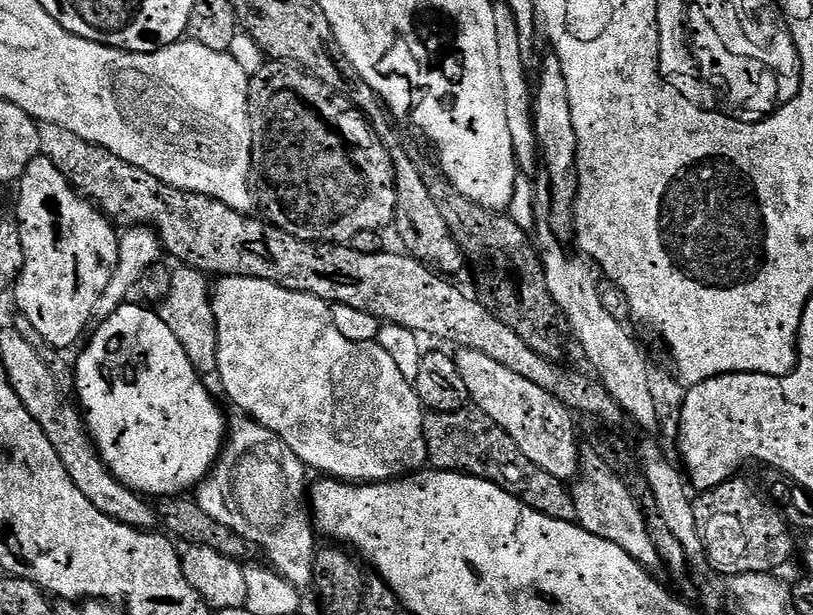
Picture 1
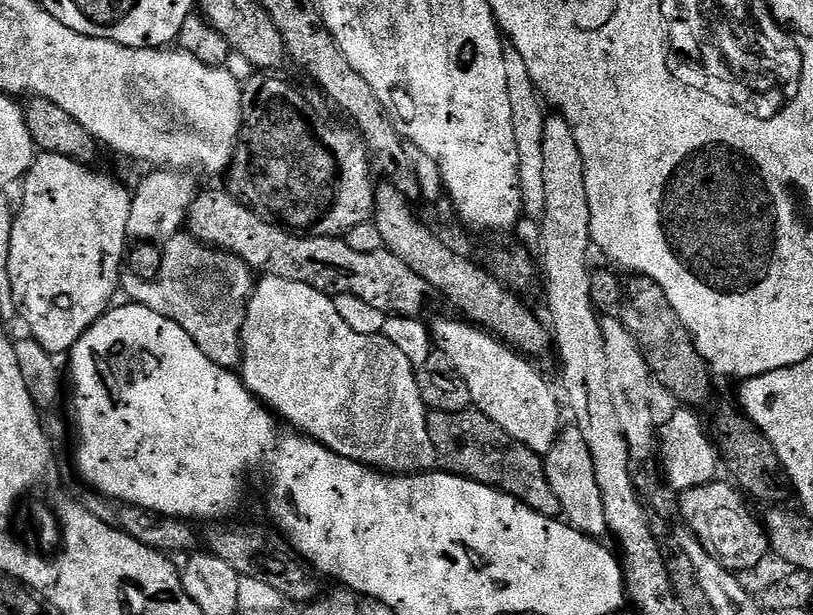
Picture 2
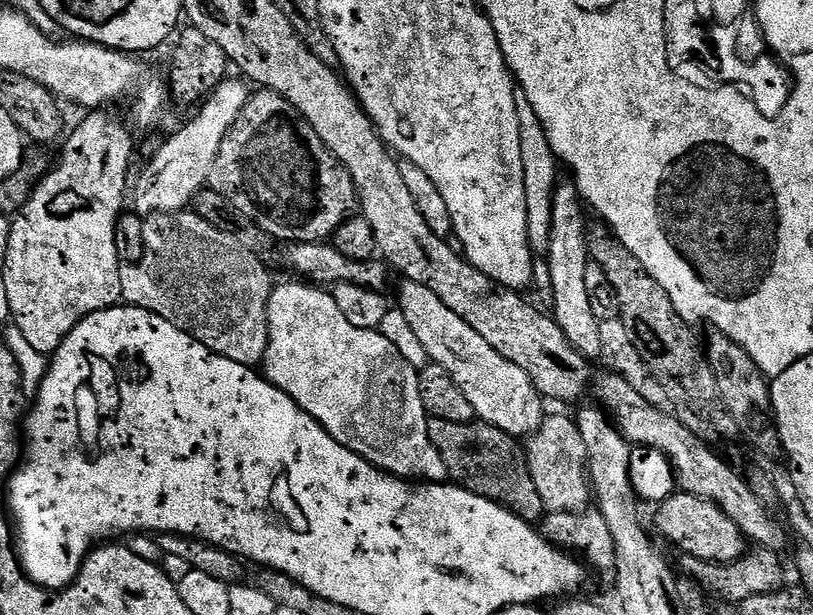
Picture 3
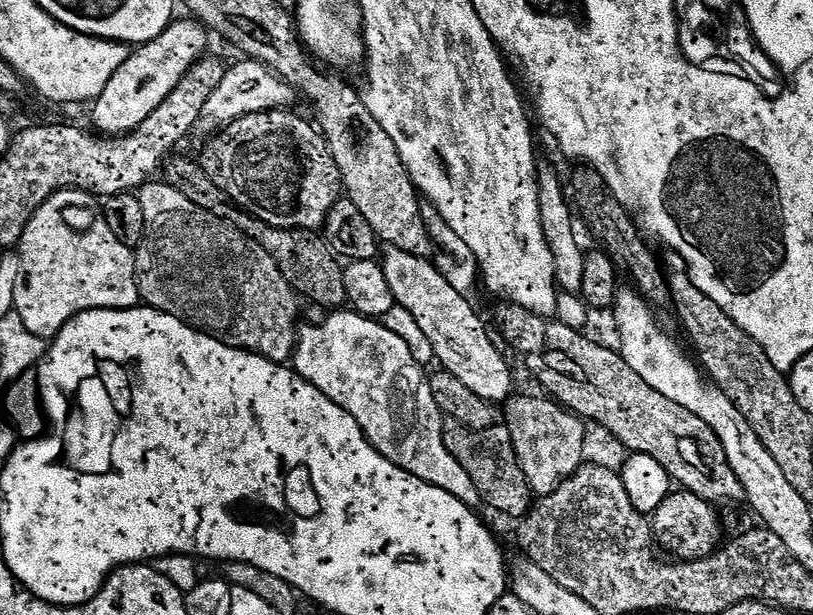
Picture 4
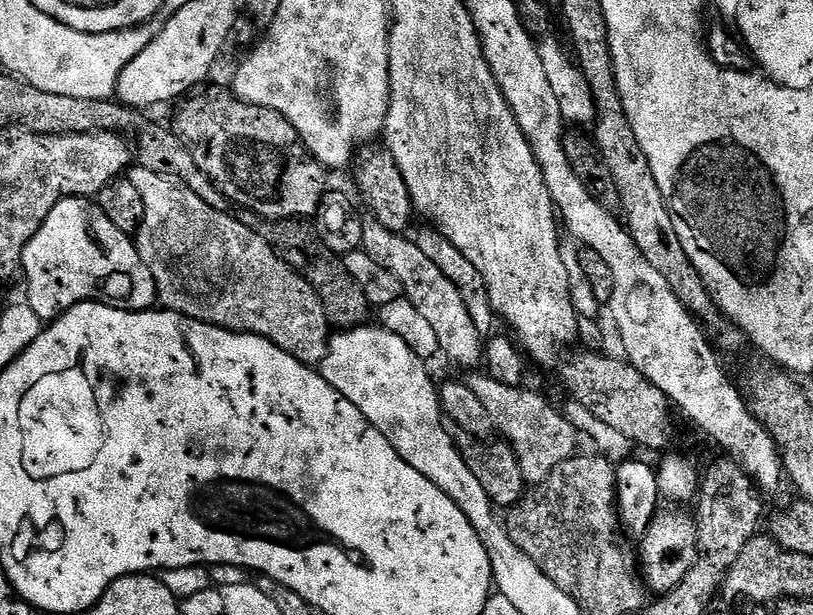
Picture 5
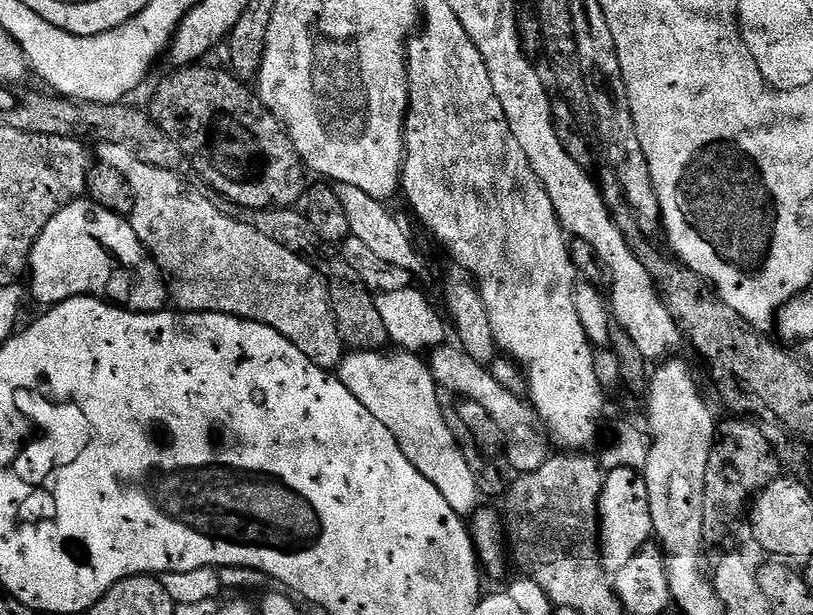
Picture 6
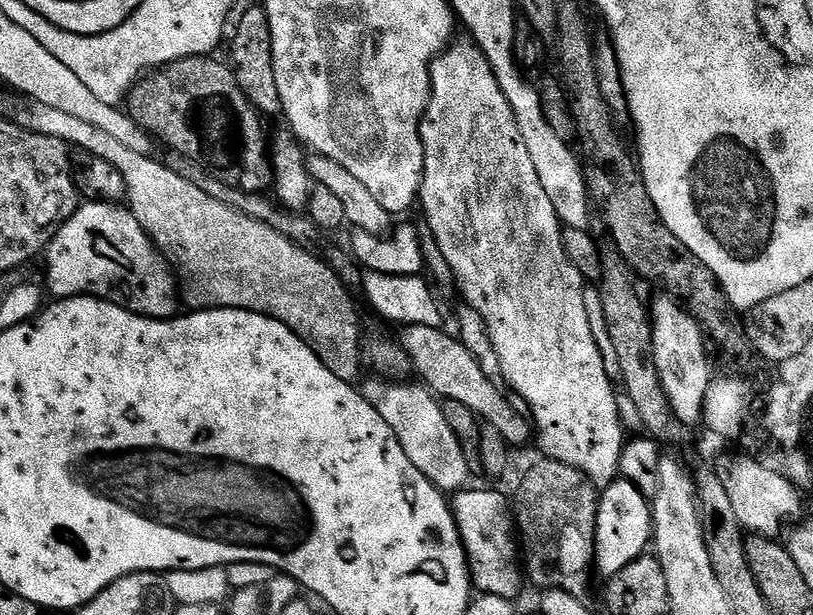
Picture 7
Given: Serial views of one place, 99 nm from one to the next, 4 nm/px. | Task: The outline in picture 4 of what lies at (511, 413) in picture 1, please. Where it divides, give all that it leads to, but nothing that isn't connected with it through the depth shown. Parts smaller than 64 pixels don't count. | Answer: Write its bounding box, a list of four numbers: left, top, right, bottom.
[383,248,514,406]

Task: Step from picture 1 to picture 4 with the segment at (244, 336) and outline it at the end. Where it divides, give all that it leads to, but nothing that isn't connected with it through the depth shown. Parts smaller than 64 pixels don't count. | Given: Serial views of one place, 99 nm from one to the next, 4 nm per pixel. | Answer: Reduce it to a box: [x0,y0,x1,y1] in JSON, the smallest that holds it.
[290,310,481,510]

